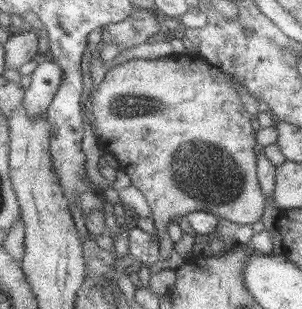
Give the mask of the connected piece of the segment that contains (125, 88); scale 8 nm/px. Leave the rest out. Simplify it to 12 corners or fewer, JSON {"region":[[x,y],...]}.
{"region":[[196,53],[112,67],[85,113],[168,223],[252,225],[265,198],[230,74]]}

